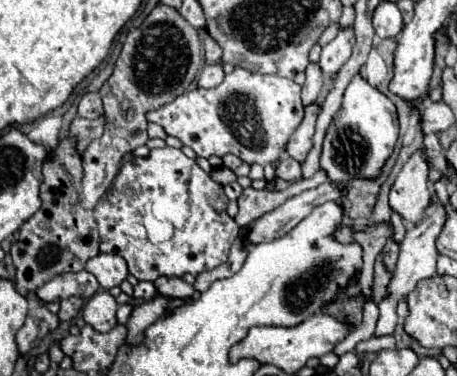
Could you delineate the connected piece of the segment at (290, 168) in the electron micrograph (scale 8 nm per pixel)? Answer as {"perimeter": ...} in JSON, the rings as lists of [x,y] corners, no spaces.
{"perimeter":[[[284,156],[276,168],[276,176],[282,178],[282,180],[288,180],[288,182],[294,182],[298,178],[302,178],[302,172],[300,172],[300,162],[290,158],[290,156]]]}

